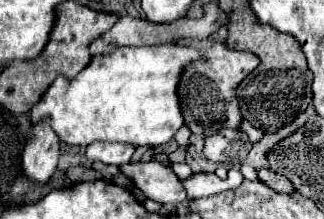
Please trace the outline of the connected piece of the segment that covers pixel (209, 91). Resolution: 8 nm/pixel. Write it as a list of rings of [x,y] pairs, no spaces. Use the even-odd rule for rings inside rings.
[[[195,42],[201,50],[201,60],[195,60],[185,66],[177,86],[177,96],[181,100],[181,114],[189,130],[197,136],[211,136],[223,128],[239,128],[241,112],[237,106],[237,84],[257,68],[259,58],[251,52],[231,50],[221,42]]]

